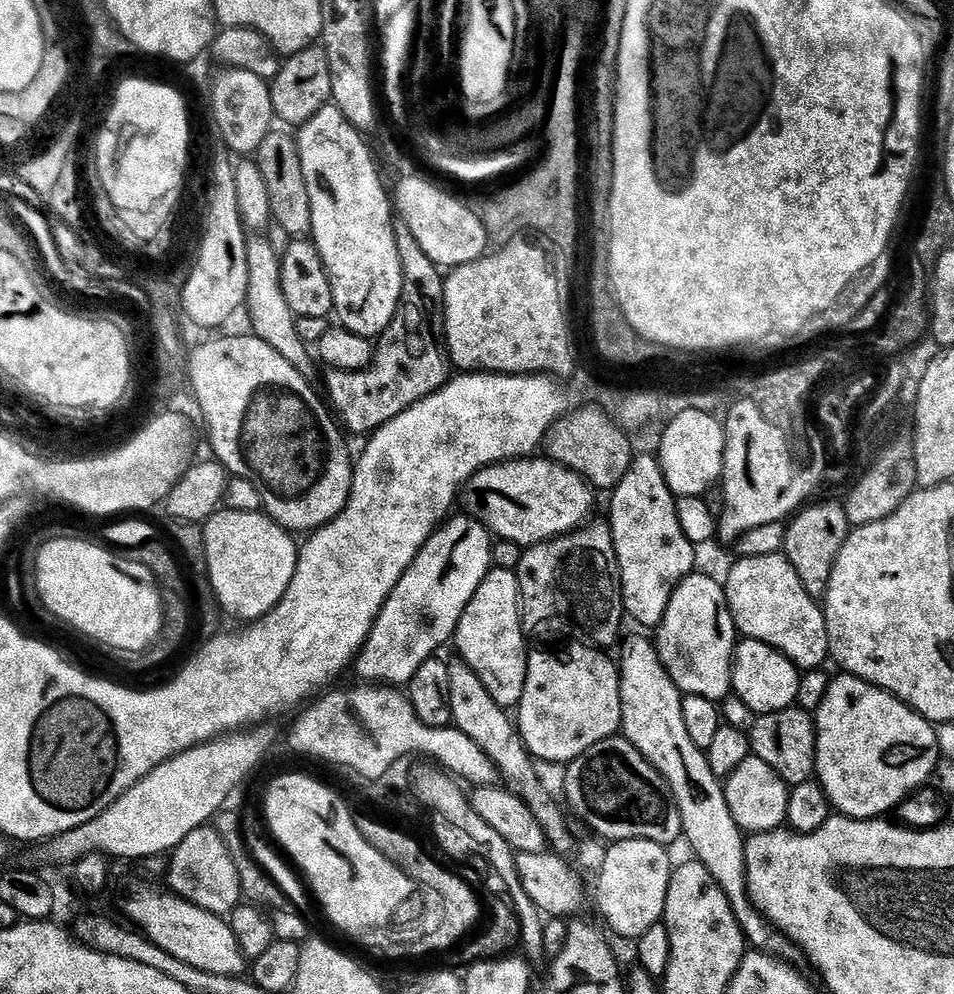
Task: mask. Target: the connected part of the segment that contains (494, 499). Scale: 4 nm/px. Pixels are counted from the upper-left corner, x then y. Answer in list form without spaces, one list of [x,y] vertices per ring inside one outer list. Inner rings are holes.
[[[536,458],[501,460],[499,464],[491,464],[488,468],[482,468],[472,475],[470,487],[467,489],[467,492],[469,491],[467,511],[483,520],[493,537],[521,546],[552,542],[555,536],[567,537],[593,515],[591,514],[592,507],[596,504],[597,493],[592,485],[583,480],[574,470],[562,466],[556,460],[532,459]]]

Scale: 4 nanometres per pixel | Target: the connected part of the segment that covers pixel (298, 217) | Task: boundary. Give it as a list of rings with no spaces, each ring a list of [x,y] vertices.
[[[273,130],[266,138],[262,138],[262,146],[254,153],[254,161],[261,171],[262,179],[266,182],[266,191],[269,194],[269,210],[274,224],[288,235],[288,238],[304,238],[311,233],[312,219],[310,218],[310,194],[306,194],[306,178],[302,178],[302,162],[298,158],[298,146],[295,135],[287,136],[284,132]]]

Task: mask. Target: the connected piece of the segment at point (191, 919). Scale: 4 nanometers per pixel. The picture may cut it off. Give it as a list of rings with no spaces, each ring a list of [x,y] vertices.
[[[152,884],[134,885],[128,892],[129,900],[124,904],[125,914],[133,920],[131,923],[149,940],[166,950],[166,954],[195,969],[227,976],[243,975],[247,971],[248,961],[227,919],[194,906],[171,890],[163,891],[159,892]]]

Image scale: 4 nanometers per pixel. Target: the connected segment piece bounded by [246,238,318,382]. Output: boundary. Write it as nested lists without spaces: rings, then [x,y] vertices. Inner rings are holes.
[[[264,240],[247,241],[248,249],[246,250],[246,266],[248,267],[249,284],[248,297],[246,301],[246,311],[252,319],[251,331],[262,342],[274,346],[298,374],[302,374],[309,380],[315,381],[317,361],[310,351],[309,345],[300,339],[296,329],[297,315],[290,310],[286,302],[286,294],[282,290],[282,278],[280,277],[280,257],[279,251],[275,252],[270,245]]]

